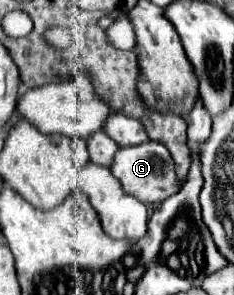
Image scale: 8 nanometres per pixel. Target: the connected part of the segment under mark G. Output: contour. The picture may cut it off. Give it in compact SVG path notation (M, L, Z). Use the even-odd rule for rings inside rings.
M155 140L143 142L139 146L121 148L115 154L111 172L121 180L123 190L131 196L137 196L143 204L159 204L167 196L173 196L175 192L179 192L181 188L181 182L177 180L177 172L175 172L175 162L171 160L169 150Z

